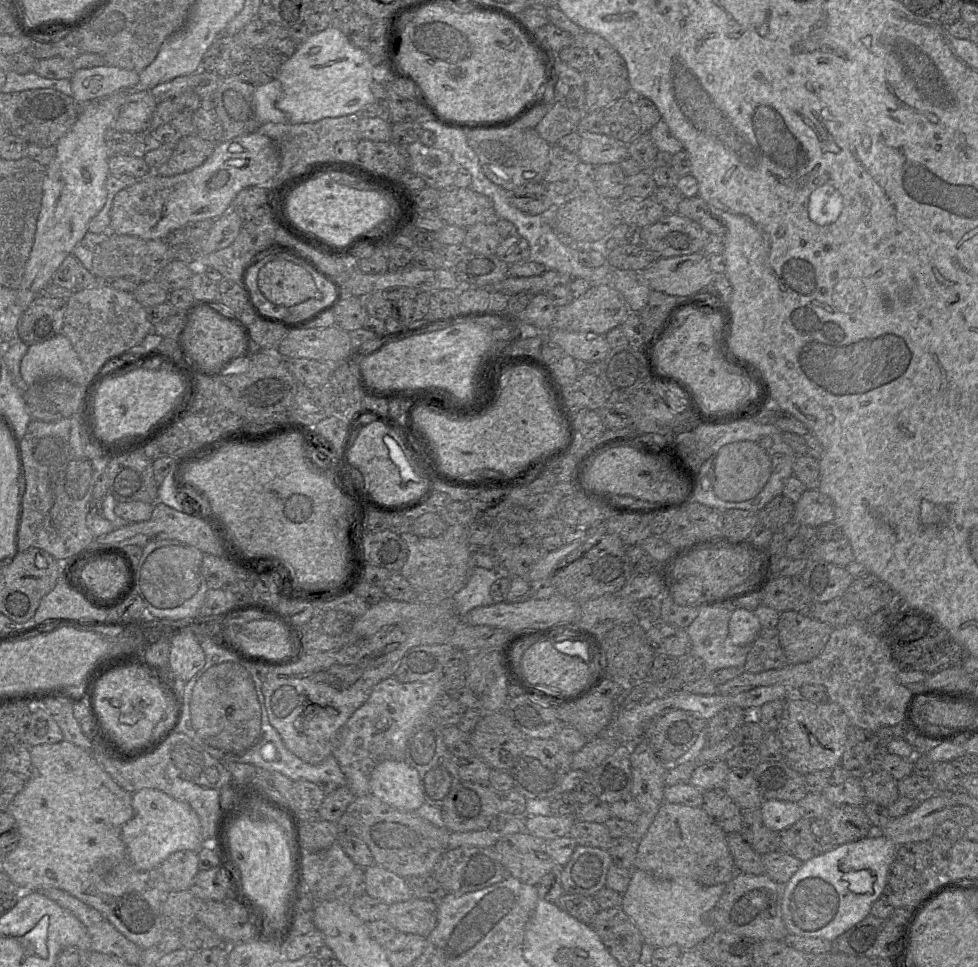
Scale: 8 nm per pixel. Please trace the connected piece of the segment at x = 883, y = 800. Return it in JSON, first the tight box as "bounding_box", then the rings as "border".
{"bounding_box":[861,771,899,807],"border":[[[876,771],[861,779],[867,801],[884,807],[893,804],[899,797],[898,781],[885,771]]]}

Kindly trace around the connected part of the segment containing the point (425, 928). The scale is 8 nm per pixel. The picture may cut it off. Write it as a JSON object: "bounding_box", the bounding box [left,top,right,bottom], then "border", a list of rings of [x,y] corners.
{"bounding_box":[386,898,438,938],"border":[[[414,898],[390,905],[386,920],[399,933],[427,938],[438,924],[438,903]]]}

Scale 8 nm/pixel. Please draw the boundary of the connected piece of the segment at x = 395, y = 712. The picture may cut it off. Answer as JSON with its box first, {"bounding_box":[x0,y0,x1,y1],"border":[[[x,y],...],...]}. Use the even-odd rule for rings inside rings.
{"bounding_box":[332,676,451,796],"border":[[[394,676],[388,677],[381,682],[379,682],[374,688],[365,704],[363,704],[346,722],[346,724],[339,730],[336,738],[335,738],[335,748],[333,750],[332,755],[337,760],[340,769],[347,779],[347,785],[352,790],[352,792],[357,796],[365,796],[371,793],[370,791],[370,776],[374,768],[383,761],[395,760],[395,761],[404,761],[404,755],[406,751],[406,745],[408,738],[413,732],[414,728],[417,726],[420,720],[429,717],[429,712],[434,704],[434,702],[440,698],[443,694],[451,694],[447,693],[443,690],[443,688],[439,685],[429,684],[424,682],[400,682]]]}

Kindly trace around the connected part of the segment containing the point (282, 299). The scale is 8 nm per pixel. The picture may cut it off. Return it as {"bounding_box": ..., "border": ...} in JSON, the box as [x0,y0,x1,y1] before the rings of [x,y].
{"bounding_box":[258,259,317,307],"border":[[[276,259],[258,273],[260,292],[277,306],[292,307],[313,298],[317,284],[317,276],[296,261]]]}

